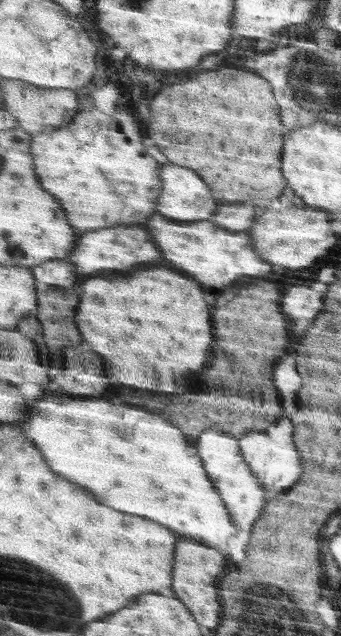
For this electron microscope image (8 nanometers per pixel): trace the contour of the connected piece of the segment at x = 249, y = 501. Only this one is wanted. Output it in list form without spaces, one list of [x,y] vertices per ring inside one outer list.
[[[207,431],[205,435],[199,437],[197,442],[197,451],[205,463],[205,469],[211,477],[211,481],[214,481],[215,488],[219,491],[221,499],[225,501],[233,522],[239,525],[239,533],[227,543],[227,554],[233,559],[236,564],[242,563],[245,558],[244,548],[249,544],[251,536],[250,532],[255,523],[259,521],[259,515],[263,515],[263,509],[267,505],[265,501],[265,489],[261,485],[261,481],[253,475],[249,463],[243,459],[243,453],[241,453],[241,443],[239,439],[235,439],[233,435],[223,435],[223,431]]]

